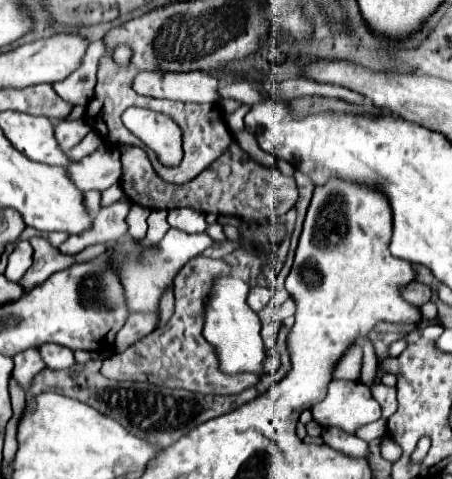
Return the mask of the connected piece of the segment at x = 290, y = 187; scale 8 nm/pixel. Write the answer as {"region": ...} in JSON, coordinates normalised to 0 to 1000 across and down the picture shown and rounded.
{"region":[[[515,294],[507,311],[445,365],[427,378],[405,386],[378,386],[343,361],[325,319],[308,307],[272,303],[268,340],[272,340],[272,370],[268,390],[285,420],[316,428],[325,436],[396,436],[418,432],[445,445],[476,445],[476,449],[520,449],[551,466],[582,466],[582,457],[613,457],[626,453],[662,415],[662,395],[648,370],[626,365],[613,349],[582,349],[577,340],[551,332],[551,324]]]}

